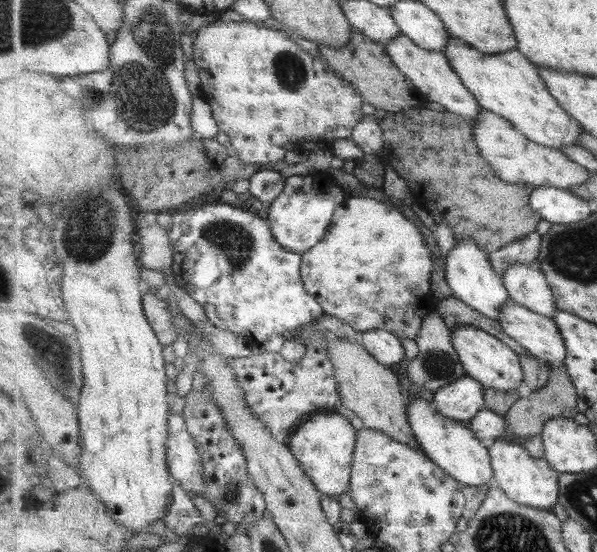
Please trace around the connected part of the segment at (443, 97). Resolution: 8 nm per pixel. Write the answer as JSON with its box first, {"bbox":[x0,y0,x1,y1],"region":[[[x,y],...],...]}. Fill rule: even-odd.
{"bbox":[385,34,482,120],"region":[[[398,34],[395,38],[392,38],[385,45],[385,48],[395,62],[397,69],[400,69],[409,81],[419,89],[424,96],[424,100],[437,102],[446,110],[472,120],[479,115],[482,109],[479,101],[463,84],[444,51],[424,49],[416,45],[411,37],[404,34]]]}

